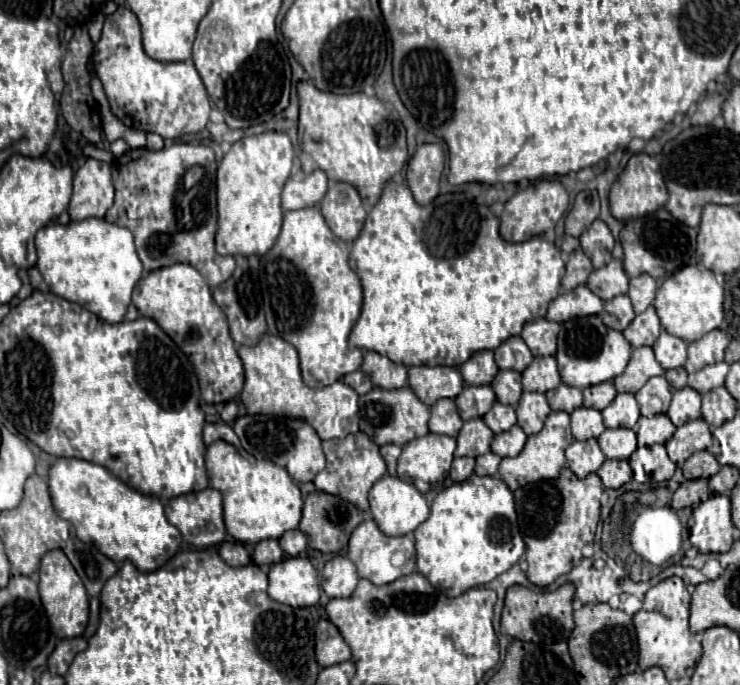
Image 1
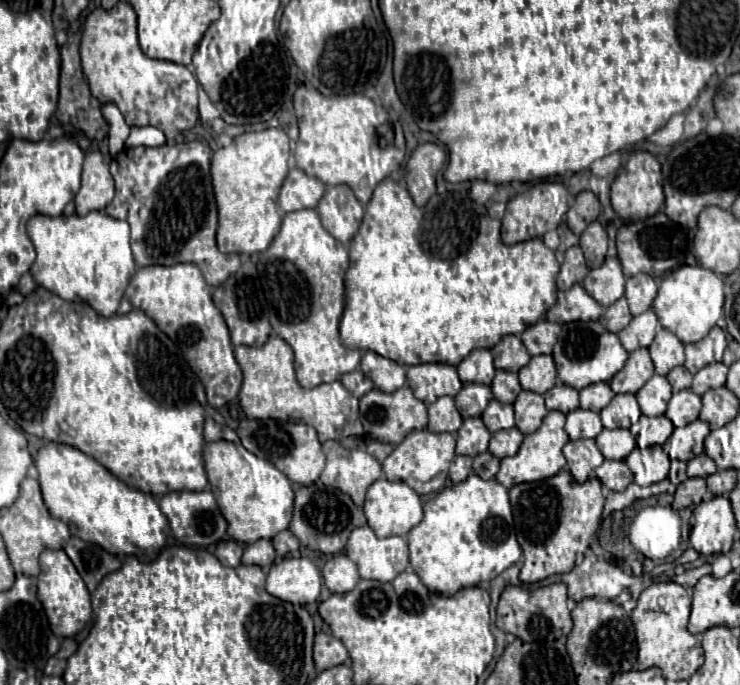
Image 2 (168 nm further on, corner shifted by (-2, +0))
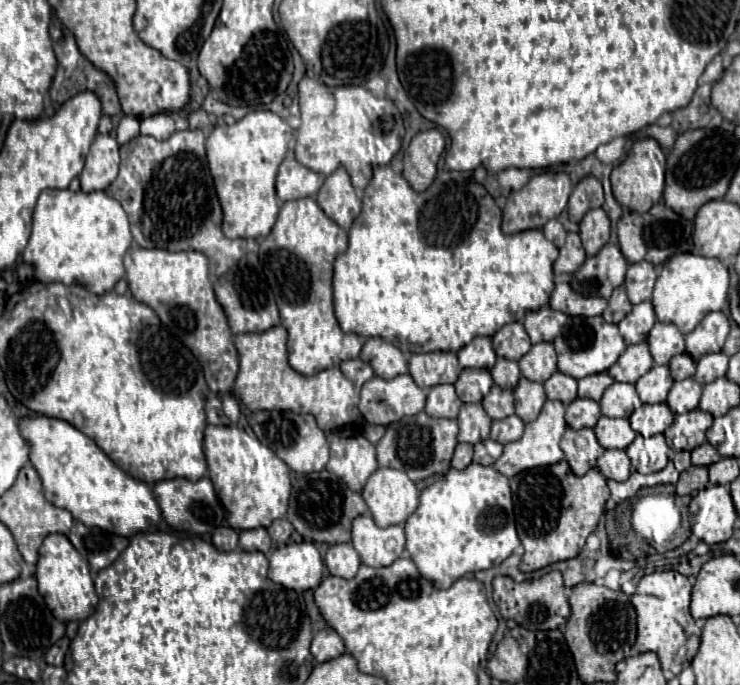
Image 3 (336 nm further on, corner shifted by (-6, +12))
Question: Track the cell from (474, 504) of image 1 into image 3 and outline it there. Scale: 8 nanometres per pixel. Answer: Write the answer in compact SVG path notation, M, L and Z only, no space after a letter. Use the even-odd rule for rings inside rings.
M476 462L464 470L450 468L446 476L424 488L418 512L406 520L404 530L410 558L436 588L450 588L464 574L498 566L520 546L508 478Z

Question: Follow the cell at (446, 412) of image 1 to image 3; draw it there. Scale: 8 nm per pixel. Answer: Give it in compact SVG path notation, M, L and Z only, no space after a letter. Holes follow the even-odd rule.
M440 384L430 388L424 412L434 418L456 418L462 408L462 400L456 396L452 384Z

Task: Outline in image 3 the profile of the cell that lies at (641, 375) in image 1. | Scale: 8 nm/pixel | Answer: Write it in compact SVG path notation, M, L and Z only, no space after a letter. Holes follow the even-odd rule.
M646 342L630 344L626 352L618 358L618 362L608 370L608 374L618 382L634 384L640 376L644 376L654 366L654 358Z

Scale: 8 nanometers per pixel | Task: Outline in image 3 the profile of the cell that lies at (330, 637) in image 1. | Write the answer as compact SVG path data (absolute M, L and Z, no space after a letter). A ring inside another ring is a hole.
M324 628L320 630L318 634L314 634L314 640L312 640L312 656L318 660L318 662L326 662L326 660L332 660L332 658L338 658L340 654L344 654L344 640L338 636L338 632L334 628Z

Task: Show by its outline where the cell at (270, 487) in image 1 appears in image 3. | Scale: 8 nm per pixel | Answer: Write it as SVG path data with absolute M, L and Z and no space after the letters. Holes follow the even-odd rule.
M206 426L204 454L210 480L226 508L226 520L234 530L268 528L276 518L284 518L290 498L290 468L270 448L248 436L238 426Z

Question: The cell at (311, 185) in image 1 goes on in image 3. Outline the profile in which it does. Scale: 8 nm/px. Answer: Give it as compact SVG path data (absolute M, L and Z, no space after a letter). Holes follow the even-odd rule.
M286 158L280 164L278 176L276 176L276 192L280 202L298 200L306 196L316 196L322 182L324 180L318 172L312 172L310 168L302 166L294 158Z

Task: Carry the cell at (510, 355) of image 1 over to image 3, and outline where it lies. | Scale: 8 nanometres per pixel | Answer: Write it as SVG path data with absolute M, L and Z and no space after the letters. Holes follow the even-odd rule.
M512 322L502 326L494 336L492 336L494 352L498 356L504 356L508 360L520 360L530 348L530 338L520 322Z

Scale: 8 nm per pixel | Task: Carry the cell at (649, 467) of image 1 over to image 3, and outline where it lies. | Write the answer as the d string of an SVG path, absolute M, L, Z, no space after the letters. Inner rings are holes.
M662 434L650 438L636 436L636 440L626 448L634 470L640 474L652 474L662 470L668 464L668 452L670 448Z

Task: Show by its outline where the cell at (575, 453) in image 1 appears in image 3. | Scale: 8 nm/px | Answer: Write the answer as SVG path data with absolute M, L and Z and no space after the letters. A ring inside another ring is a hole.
M566 428L560 446L576 476L584 476L604 452L592 428L580 428L580 430Z

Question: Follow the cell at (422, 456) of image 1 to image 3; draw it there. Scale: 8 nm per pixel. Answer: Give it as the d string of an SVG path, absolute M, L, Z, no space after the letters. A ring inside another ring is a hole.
M426 412L416 416L406 416L400 422L386 426L384 438L376 446L376 456L380 466L398 468L406 472L414 482L430 478L434 474L442 474L450 470L450 460L454 448L458 444L458 422L448 418L432 418Z

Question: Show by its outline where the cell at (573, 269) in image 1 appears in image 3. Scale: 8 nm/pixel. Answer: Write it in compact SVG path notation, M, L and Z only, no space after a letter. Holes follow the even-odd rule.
M568 232L566 244L560 248L560 256L554 262L554 274L574 274L584 260L586 260L586 252L582 248L580 236Z

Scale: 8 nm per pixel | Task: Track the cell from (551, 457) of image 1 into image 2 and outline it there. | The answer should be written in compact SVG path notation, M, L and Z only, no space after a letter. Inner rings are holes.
M548 412L546 420L542 420L542 426L538 428L538 432L532 432L530 436L524 436L524 442L522 442L520 450L514 456L502 458L496 480L502 486L512 488L514 484L544 480L544 478L550 478L550 476L558 474L566 464L566 458L562 456L562 448L568 442L568 434L564 432L564 422L566 422L566 414Z

